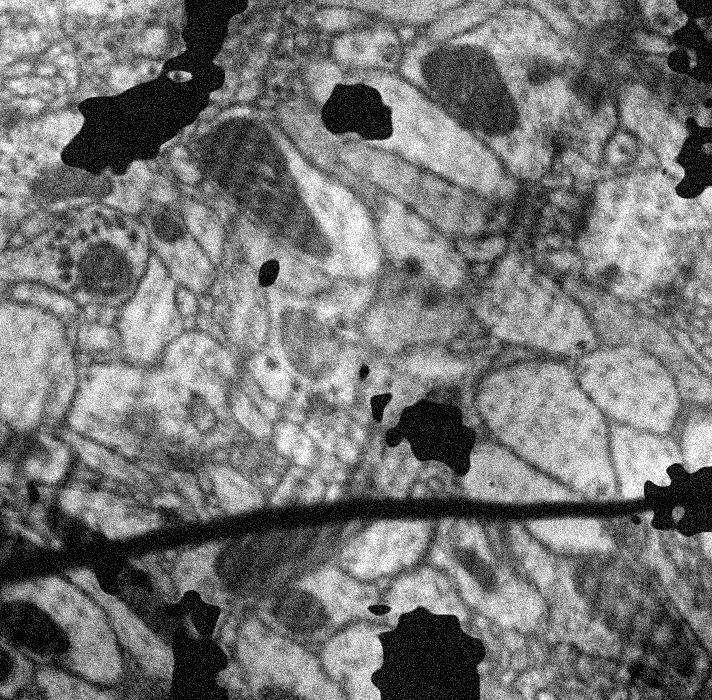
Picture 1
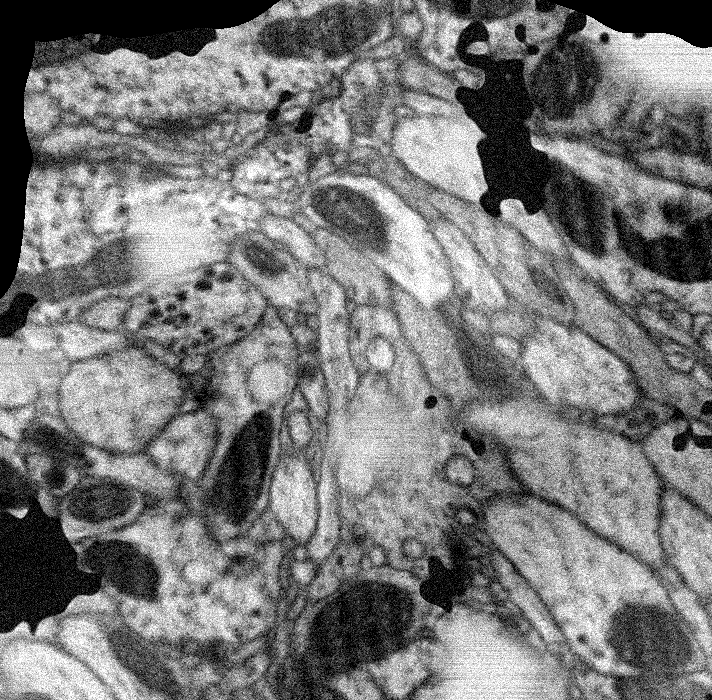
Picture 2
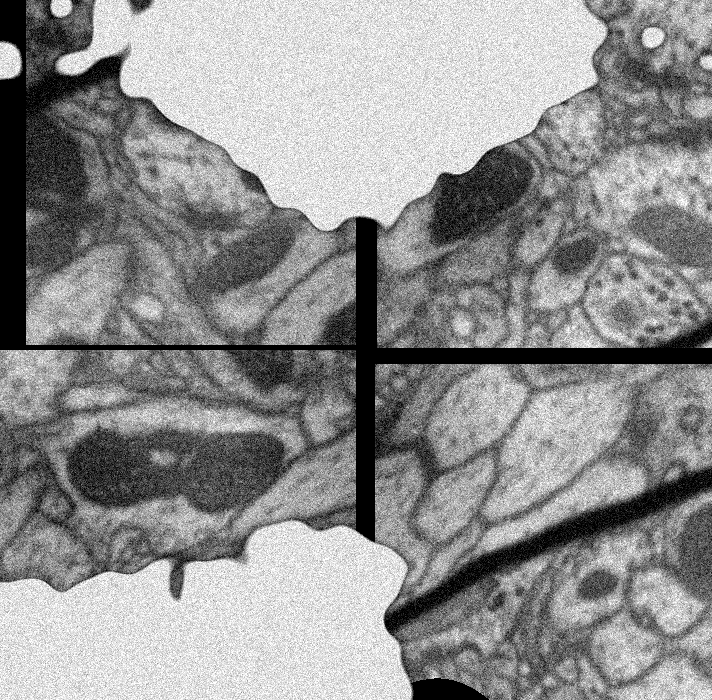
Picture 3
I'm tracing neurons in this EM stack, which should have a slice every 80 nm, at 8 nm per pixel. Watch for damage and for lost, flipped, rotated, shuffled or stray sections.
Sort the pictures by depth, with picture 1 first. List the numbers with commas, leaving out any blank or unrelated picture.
1, 3, 2

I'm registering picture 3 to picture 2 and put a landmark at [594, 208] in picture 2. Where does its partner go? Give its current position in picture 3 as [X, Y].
[217, 463]

